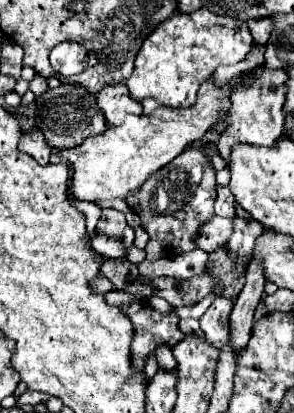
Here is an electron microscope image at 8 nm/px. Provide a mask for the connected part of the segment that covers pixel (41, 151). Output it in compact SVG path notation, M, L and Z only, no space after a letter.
M34 128L30 132L26 132L20 140L20 146L18 146L22 152L30 154L32 158L36 158L40 164L48 164L48 156L50 156L50 146L46 144L44 140L44 134L42 130Z

